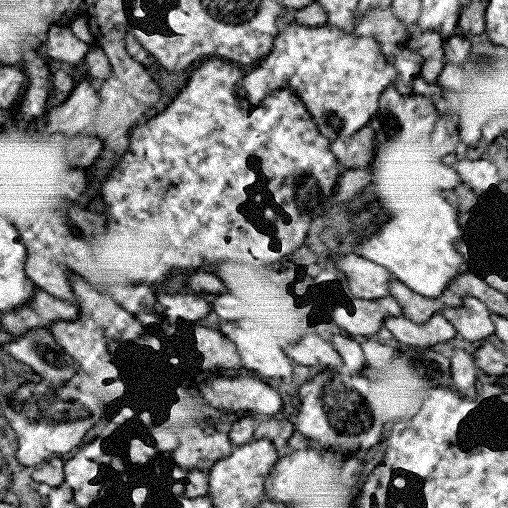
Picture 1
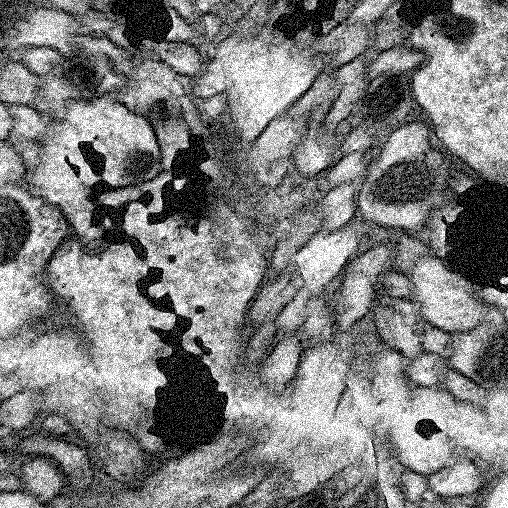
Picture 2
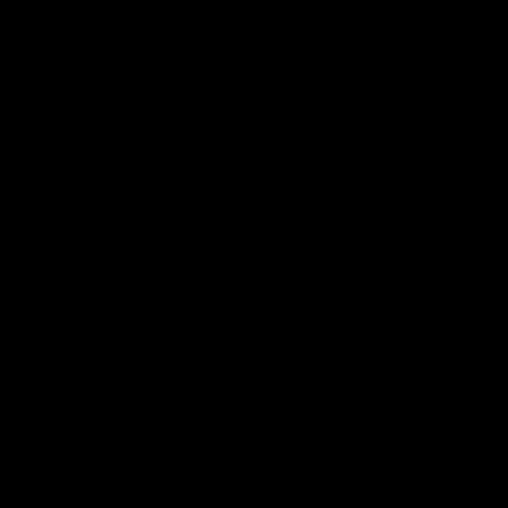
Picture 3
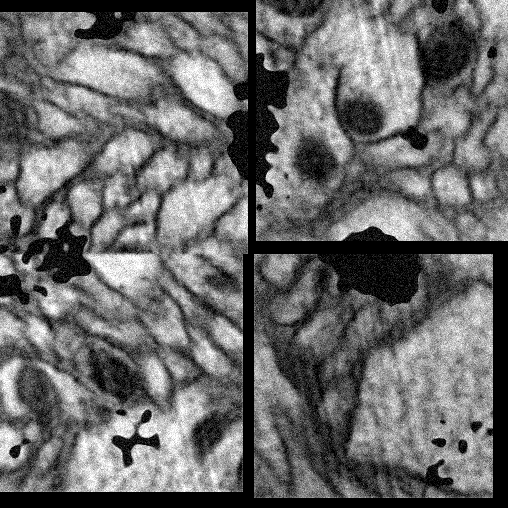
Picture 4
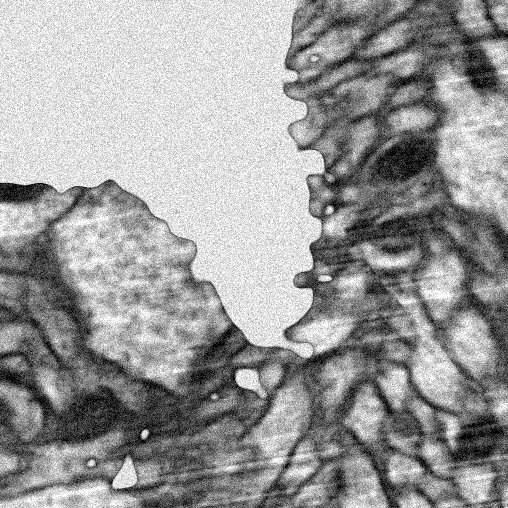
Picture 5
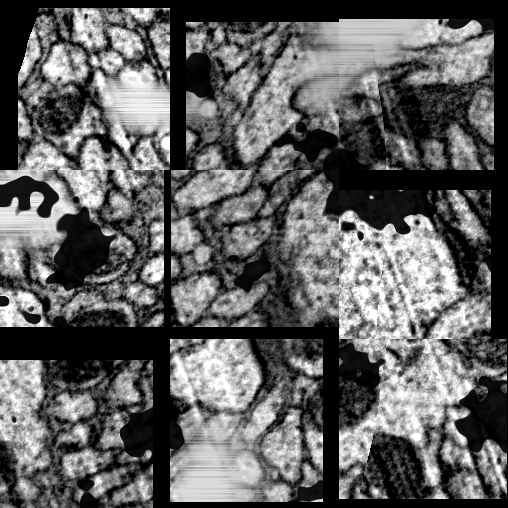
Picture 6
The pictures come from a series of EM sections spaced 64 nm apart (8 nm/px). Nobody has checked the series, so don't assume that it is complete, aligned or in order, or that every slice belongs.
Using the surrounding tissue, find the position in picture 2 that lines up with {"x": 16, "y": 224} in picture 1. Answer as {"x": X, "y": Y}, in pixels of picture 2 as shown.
{"x": 184, "y": 501}

